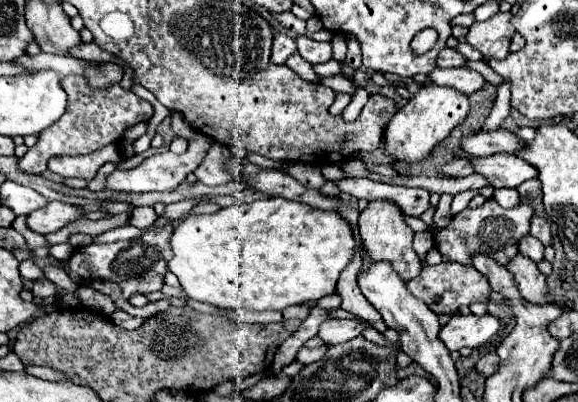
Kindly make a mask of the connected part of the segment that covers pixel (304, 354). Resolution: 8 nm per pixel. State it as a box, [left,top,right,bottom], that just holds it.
[297,347,327,365]

